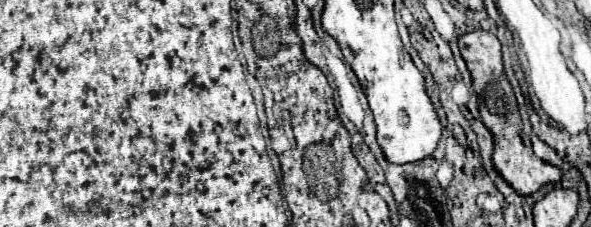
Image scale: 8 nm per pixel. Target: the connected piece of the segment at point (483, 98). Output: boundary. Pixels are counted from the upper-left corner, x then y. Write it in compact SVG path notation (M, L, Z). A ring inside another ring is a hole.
M471 31L459 37L459 51L467 63L467 69L473 79L473 89L479 95L479 119L491 131L495 141L493 151L493 165L495 171L519 193L531 195L539 191L547 183L557 183L561 179L561 169L541 161L535 157L529 139L521 131L521 117L517 109L517 101L513 89L505 77L503 63L501 63L501 43L489 31Z

